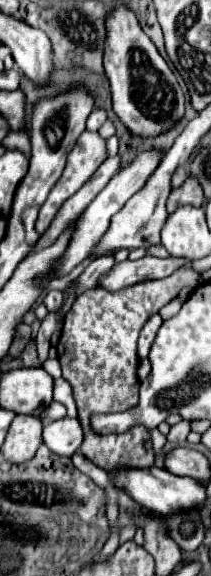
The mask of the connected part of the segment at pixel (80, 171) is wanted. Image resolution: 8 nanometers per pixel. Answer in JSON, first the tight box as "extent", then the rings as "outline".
{"extent":[36,131,107,235],"outline":[[[83,131],[75,143],[75,147],[67,155],[67,165],[63,175],[53,185],[47,201],[39,209],[36,220],[36,231],[43,235],[57,215],[59,207],[67,201],[69,195],[77,193],[85,181],[97,171],[97,167],[107,159],[107,143],[99,133]]]}

